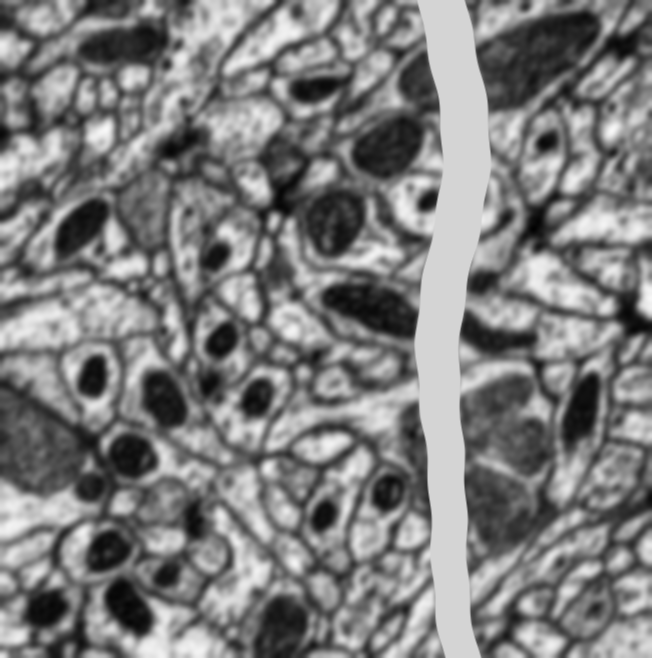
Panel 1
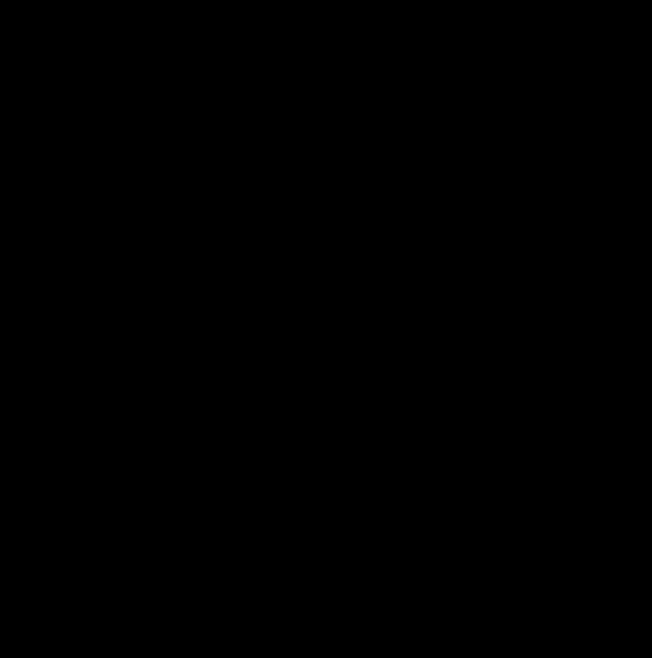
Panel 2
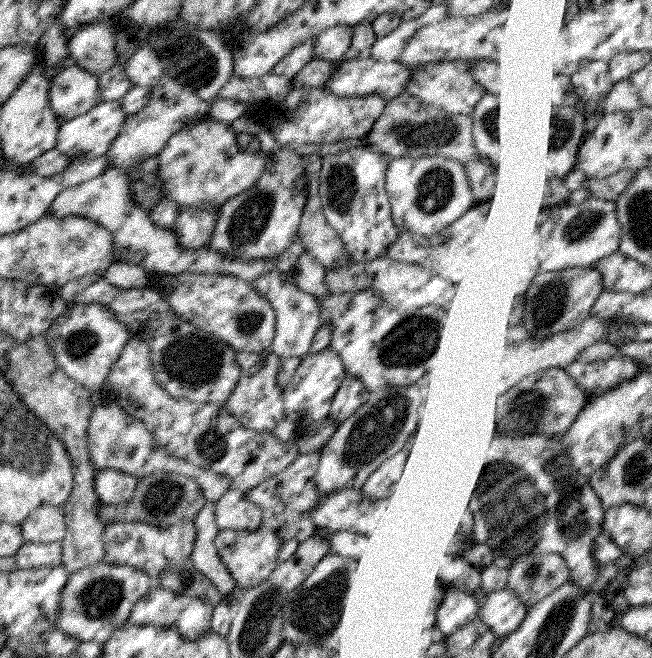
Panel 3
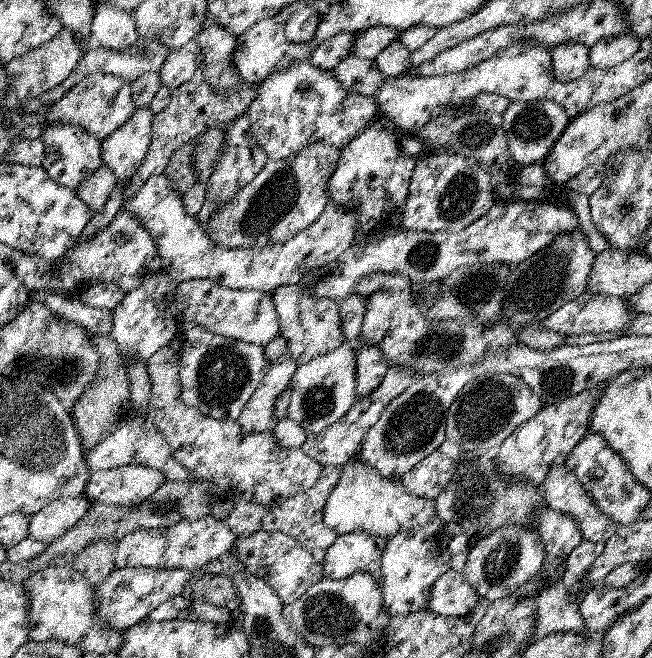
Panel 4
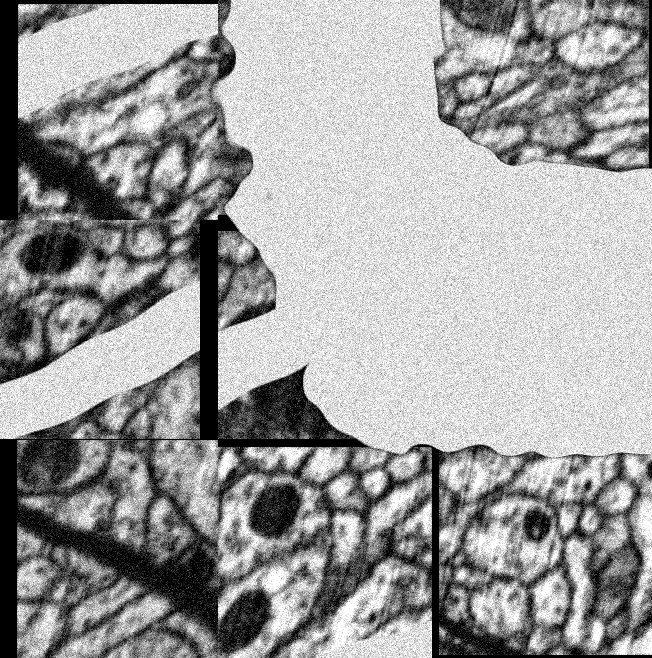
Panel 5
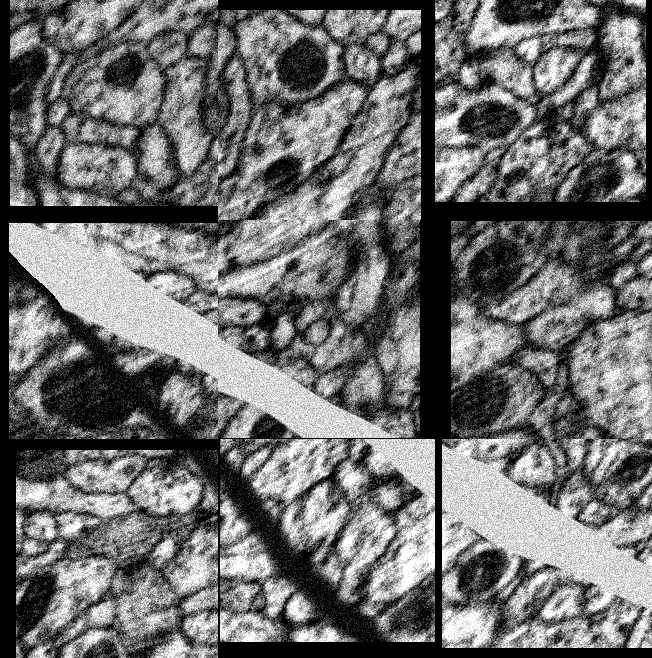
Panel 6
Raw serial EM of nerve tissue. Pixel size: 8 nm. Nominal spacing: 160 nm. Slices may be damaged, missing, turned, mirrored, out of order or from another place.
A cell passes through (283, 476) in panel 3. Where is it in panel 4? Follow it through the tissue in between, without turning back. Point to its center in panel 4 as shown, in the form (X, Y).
(302, 517)

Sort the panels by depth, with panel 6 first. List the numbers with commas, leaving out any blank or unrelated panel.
6, 5, 4, 3, 1

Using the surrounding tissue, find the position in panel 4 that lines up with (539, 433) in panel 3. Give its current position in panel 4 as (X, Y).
(502, 425)

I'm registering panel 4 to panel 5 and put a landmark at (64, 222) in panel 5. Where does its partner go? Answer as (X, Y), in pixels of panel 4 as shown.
(535, 21)

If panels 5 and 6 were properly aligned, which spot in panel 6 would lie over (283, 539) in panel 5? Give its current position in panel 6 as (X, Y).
(312, 97)

